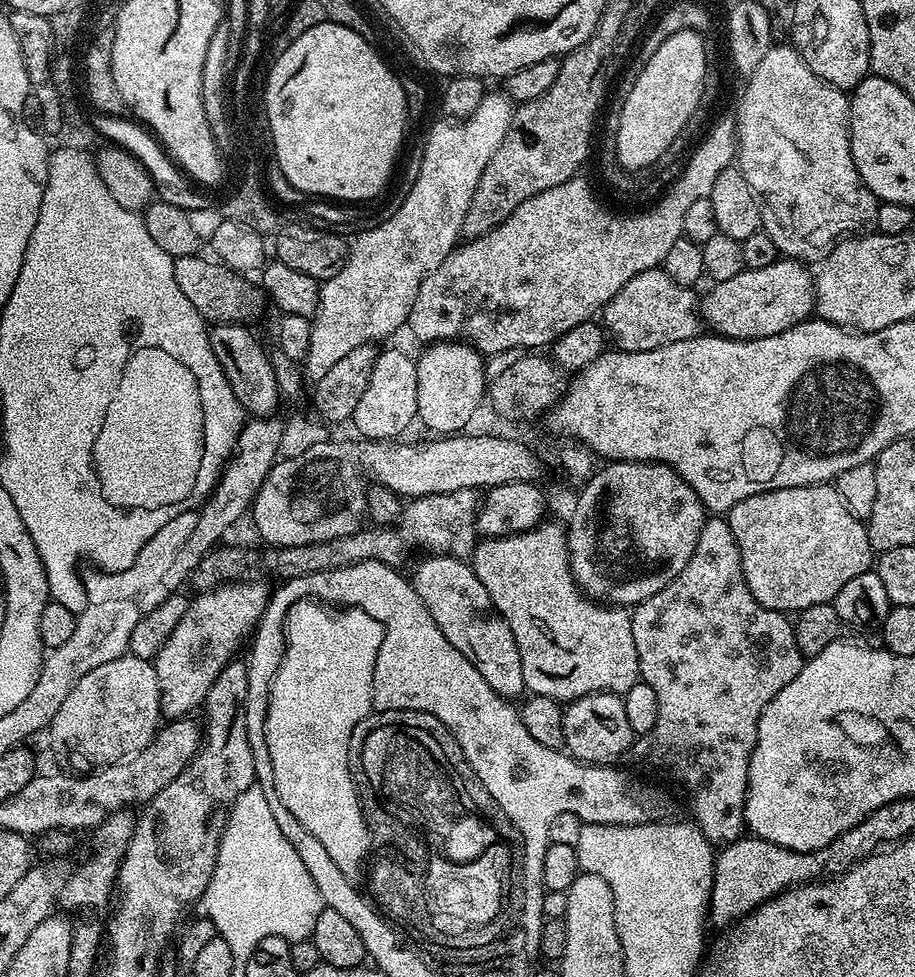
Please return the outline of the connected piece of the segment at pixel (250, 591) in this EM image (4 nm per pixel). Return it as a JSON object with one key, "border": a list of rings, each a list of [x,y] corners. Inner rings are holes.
{"border":[[[235,582],[218,585],[212,591],[201,591],[193,595],[192,605],[183,609],[180,621],[168,635],[165,644],[155,650],[154,665],[157,670],[158,686],[160,687],[160,710],[168,718],[184,718],[203,705],[210,686],[214,686],[214,678],[237,655],[240,643],[247,641],[256,631],[256,624],[268,604],[269,589],[264,589],[260,582]]]}

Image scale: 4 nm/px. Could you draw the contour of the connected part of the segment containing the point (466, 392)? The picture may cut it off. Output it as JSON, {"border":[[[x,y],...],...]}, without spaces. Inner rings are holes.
{"border":[[[437,341],[423,349],[422,356],[416,360],[418,370],[417,419],[438,436],[455,435],[465,428],[475,416],[480,404],[483,405],[488,385],[488,373],[484,370],[485,359],[470,344],[463,341]]]}

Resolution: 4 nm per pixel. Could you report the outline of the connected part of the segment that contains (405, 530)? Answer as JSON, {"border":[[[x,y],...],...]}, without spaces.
{"border":[[[477,489],[454,490],[446,494],[430,494],[409,499],[403,505],[394,531],[404,544],[421,544],[429,553],[461,558],[471,557],[478,543],[476,516],[480,513],[482,496]]]}

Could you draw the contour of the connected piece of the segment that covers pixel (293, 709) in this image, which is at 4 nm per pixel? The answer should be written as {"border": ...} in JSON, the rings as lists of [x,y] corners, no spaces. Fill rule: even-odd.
{"border":[[[310,599],[298,602],[288,612],[283,660],[272,684],[264,729],[278,798],[285,803],[286,810],[322,842],[351,884],[360,886],[364,880],[364,859],[373,842],[360,805],[360,793],[352,781],[349,746],[354,726],[373,711],[374,666],[382,646],[384,625],[360,608],[324,607],[328,606]]]}

